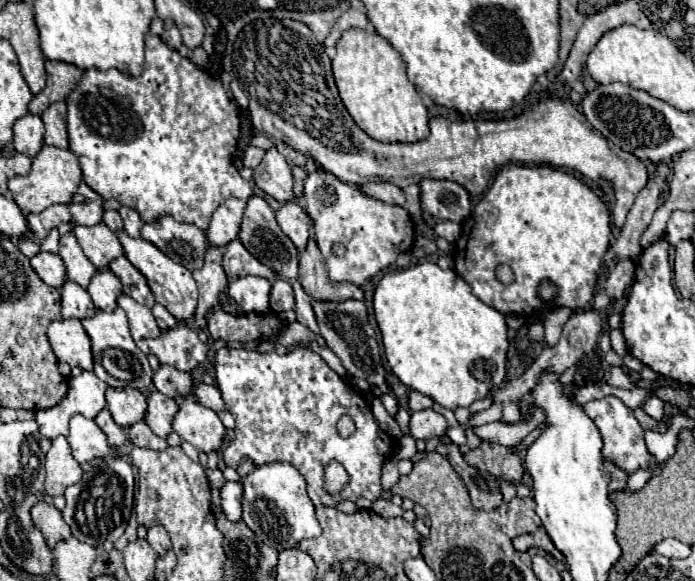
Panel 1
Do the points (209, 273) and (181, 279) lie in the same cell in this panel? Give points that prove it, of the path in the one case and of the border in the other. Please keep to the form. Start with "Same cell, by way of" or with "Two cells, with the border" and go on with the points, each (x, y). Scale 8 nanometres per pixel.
Two cells, with the border (191, 322), (194, 319), (197, 310), (197, 301), (199, 296), (198, 287), (196, 281), (194, 280), (192, 271)

